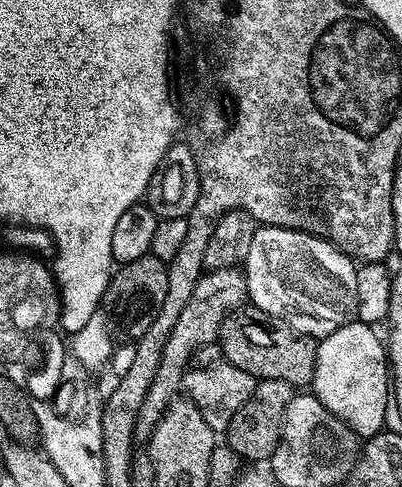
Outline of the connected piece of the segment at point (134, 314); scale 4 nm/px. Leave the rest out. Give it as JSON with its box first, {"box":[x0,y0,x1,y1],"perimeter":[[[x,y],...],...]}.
{"box":[101,253,167,340],"perimeter":[[[150,253],[132,262],[122,263],[114,271],[101,307],[110,322],[112,335],[119,340],[120,338],[138,340],[141,336],[145,336],[149,324],[157,320],[157,312],[161,312],[161,304],[165,304],[166,287],[167,263],[157,260]]]}

